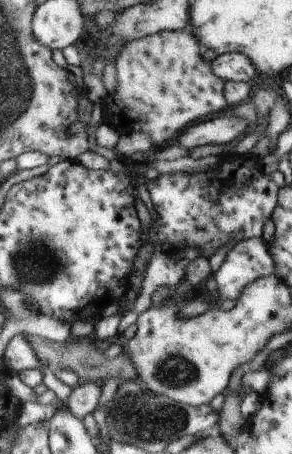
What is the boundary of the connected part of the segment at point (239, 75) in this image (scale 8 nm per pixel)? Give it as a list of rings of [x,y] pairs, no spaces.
[[[243,54],[219,55],[212,62],[212,69],[214,74],[223,81],[251,82],[257,74],[251,60]]]

